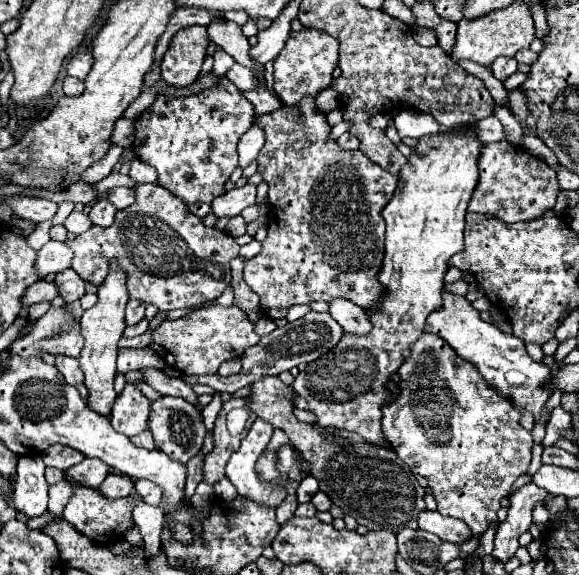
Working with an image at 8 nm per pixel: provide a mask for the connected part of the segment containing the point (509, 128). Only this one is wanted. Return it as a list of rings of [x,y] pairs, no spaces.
[[[495,105],[493,115],[503,123],[505,133],[507,133],[507,141],[509,141],[509,143],[513,143],[513,145],[519,145],[519,143],[521,143],[521,137],[523,137],[523,131],[521,131],[519,121],[511,115],[511,111],[507,111],[507,107]]]

